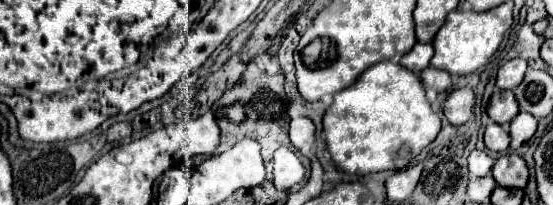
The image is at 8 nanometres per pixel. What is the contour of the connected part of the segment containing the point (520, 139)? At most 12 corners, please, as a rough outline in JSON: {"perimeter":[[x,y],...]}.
{"perimeter":[[520,112],[510,122],[510,150],[520,148],[536,132],[536,118]]}

